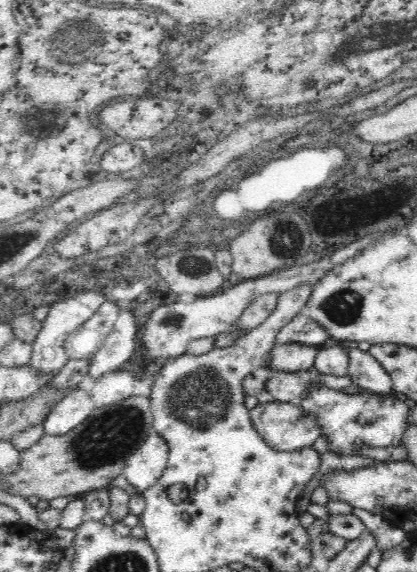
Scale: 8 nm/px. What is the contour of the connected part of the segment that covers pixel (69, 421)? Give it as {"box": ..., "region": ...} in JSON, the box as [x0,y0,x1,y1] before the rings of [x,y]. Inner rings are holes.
{"box":[43,389,95,435],"region":[[[83,389],[70,390],[51,410],[43,422],[45,435],[67,434],[79,426],[95,409],[92,396]]]}

